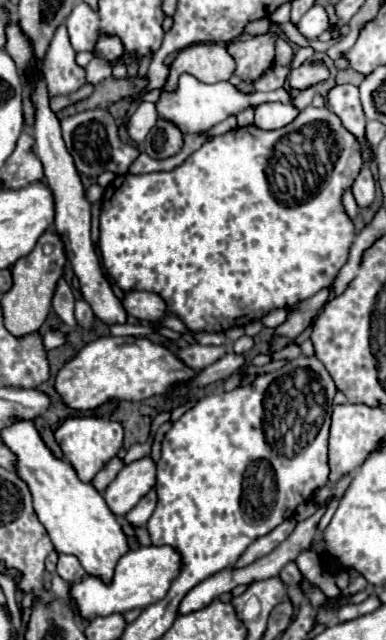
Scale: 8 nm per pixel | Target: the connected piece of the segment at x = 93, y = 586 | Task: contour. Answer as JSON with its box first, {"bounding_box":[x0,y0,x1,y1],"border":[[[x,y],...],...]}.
{"bounding_box":[72,546,182,618],"border":[[[142,546],[138,550],[130,550],[126,556],[118,560],[116,574],[112,584],[104,584],[100,578],[86,576],[82,582],[72,584],[72,598],[76,600],[82,618],[108,616],[114,612],[128,612],[132,608],[146,608],[150,604],[160,602],[170,590],[172,580],[182,570],[182,556],[172,546]]]}

